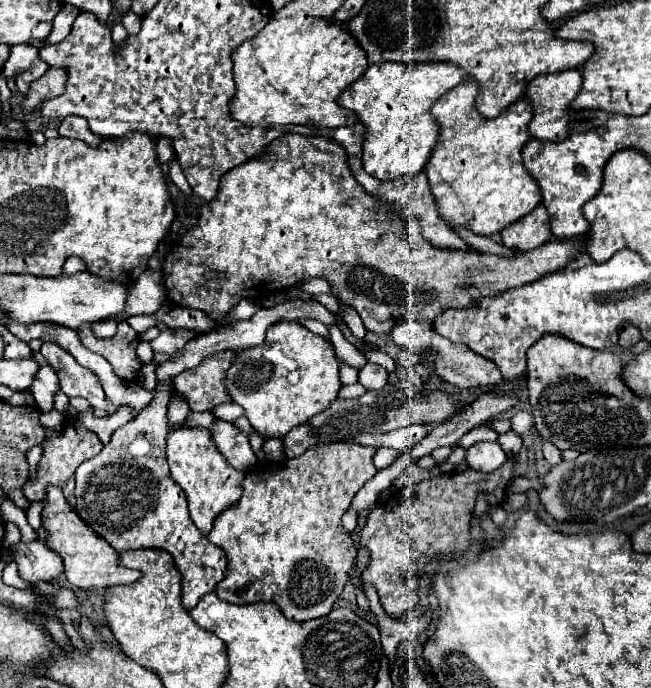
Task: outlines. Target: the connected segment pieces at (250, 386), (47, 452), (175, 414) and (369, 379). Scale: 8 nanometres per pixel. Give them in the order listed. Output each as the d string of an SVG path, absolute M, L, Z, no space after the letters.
M287 320L277 322L267 330L261 348L255 346L237 352L235 364L231 364L231 368L227 370L227 392L231 396L231 402L239 404L245 410L251 428L265 438L283 438L291 428L319 414L337 398L339 388L341 388L339 360L335 356L333 346L325 338L311 334L299 322L287 322Z
M67 414L61 432L45 430L43 456L41 456L41 460L39 460L39 468L35 470L37 478L31 478L31 476L27 478L27 482L25 482L25 486L23 486L25 498L27 498L29 502L41 502L41 500L45 500L45 486L47 486L47 484L55 484L55 486L59 486L59 488L63 490L63 496L67 498L69 506L73 506L73 504L75 504L75 494L73 494L73 490L75 490L75 478L73 478L73 476L75 476L75 470L77 470L77 466L79 466L83 460L89 460L91 456L97 456L97 454L101 452L101 448L103 448L103 444L101 444L101 440L97 438L97 434L89 432L89 430L81 424L79 416Z
M183 397L174 398L169 402L167 419L173 426L180 426L191 413L187 400Z
M367 362L361 370L359 370L359 384L363 384L367 390L381 390L387 384L387 370Z

